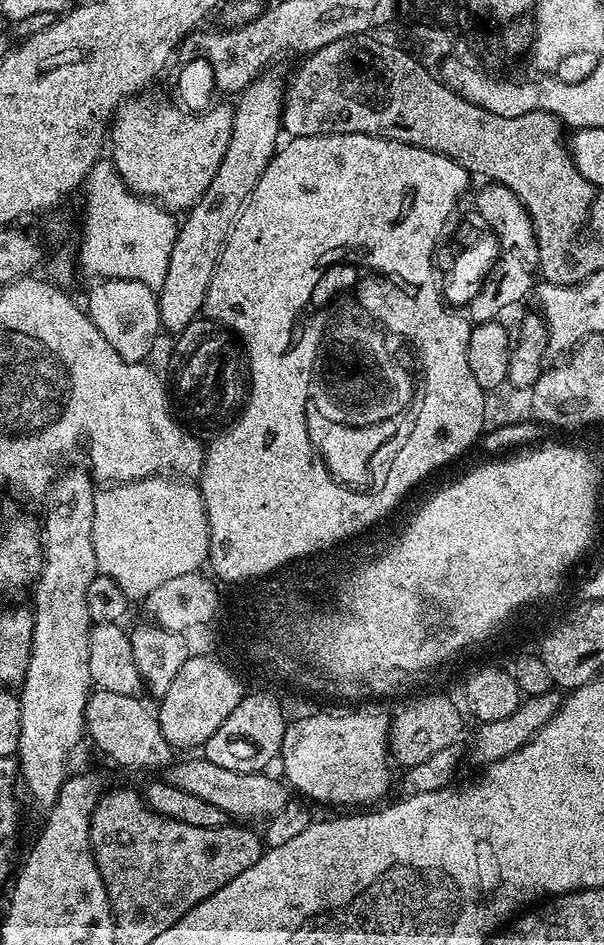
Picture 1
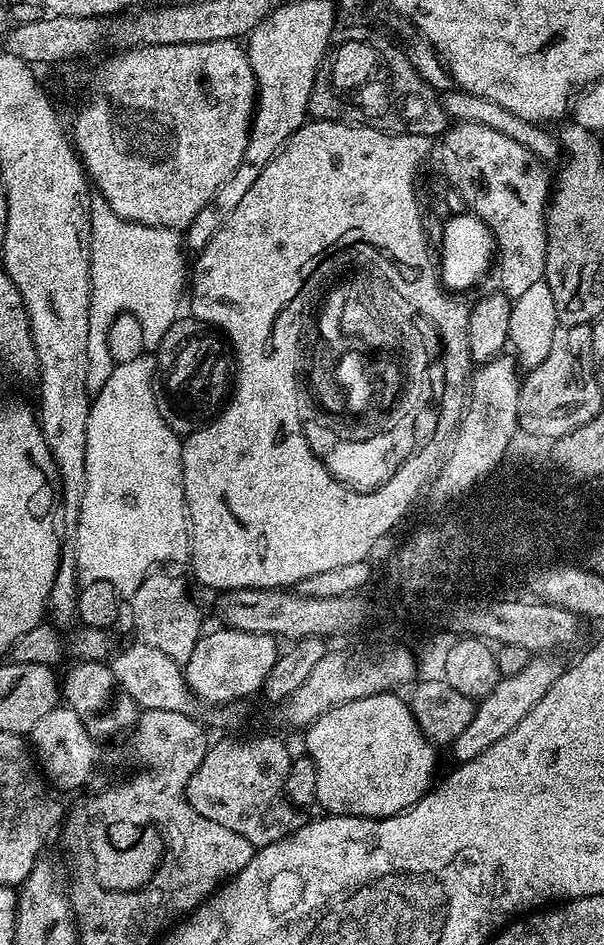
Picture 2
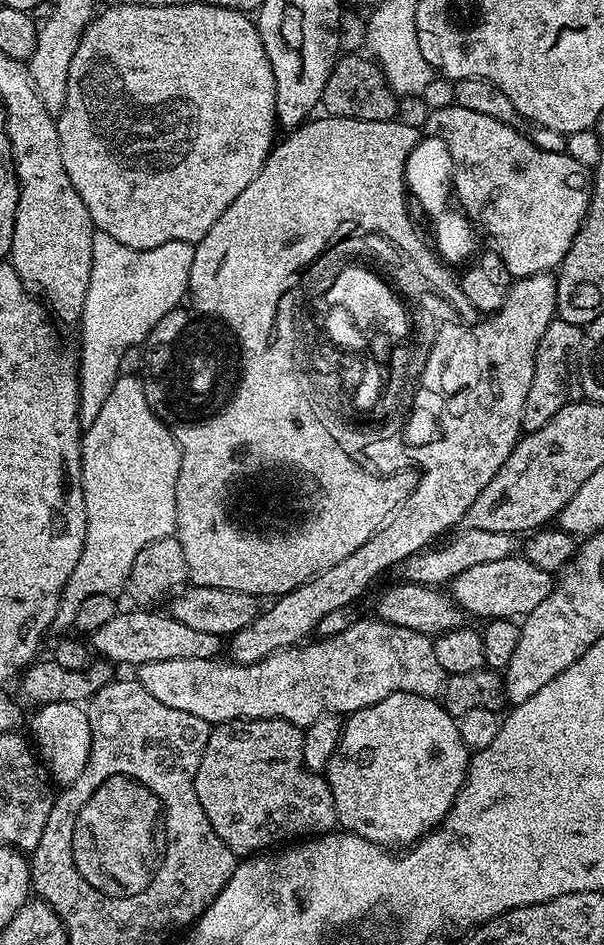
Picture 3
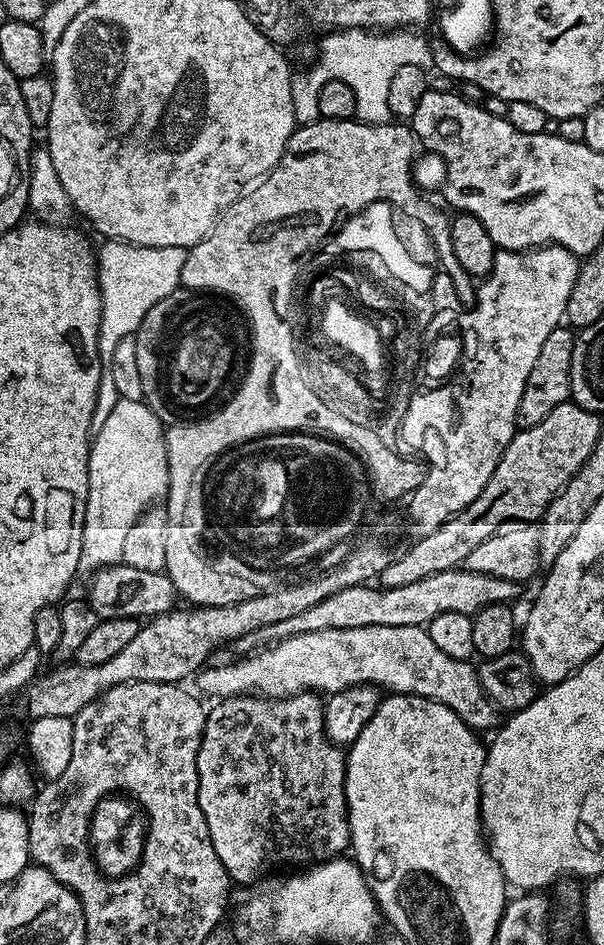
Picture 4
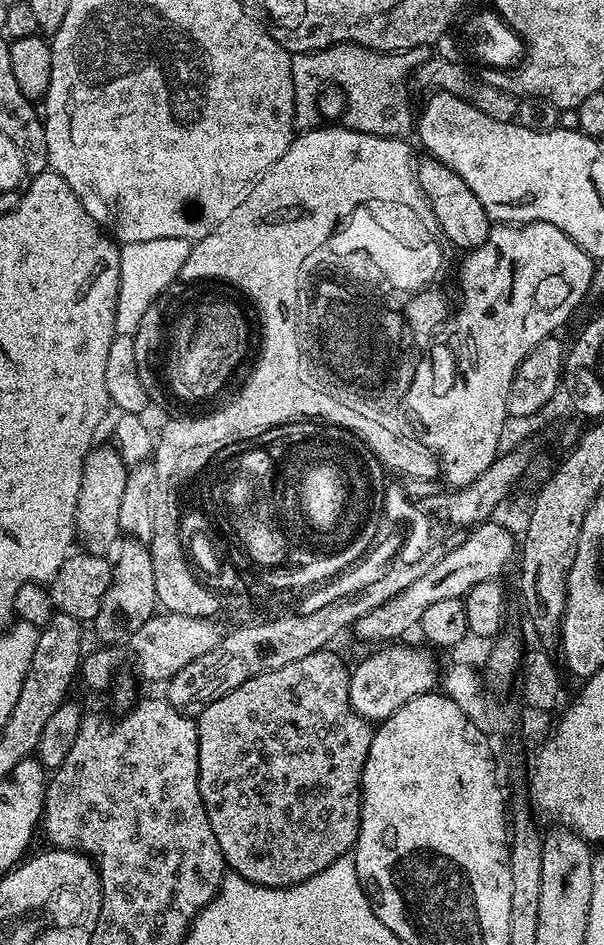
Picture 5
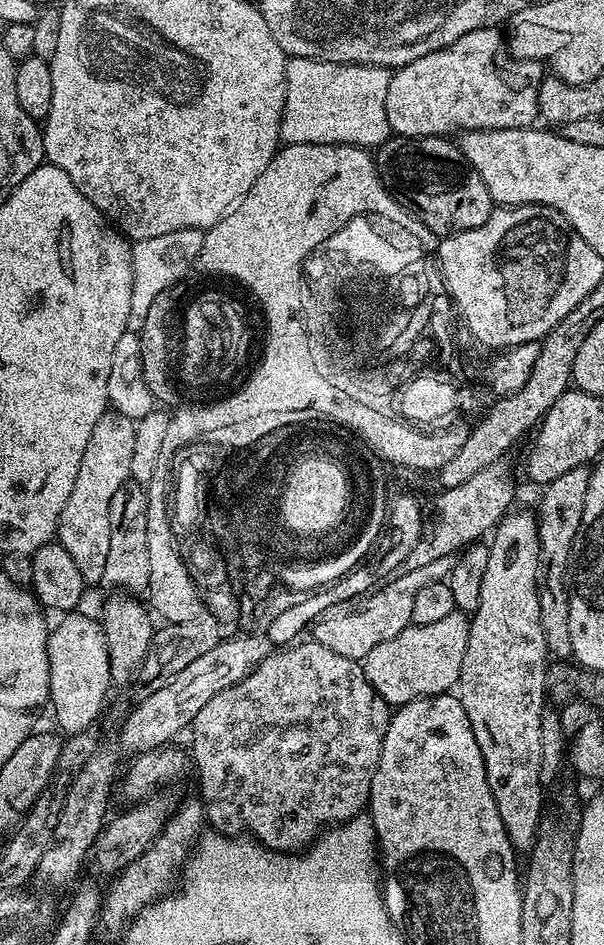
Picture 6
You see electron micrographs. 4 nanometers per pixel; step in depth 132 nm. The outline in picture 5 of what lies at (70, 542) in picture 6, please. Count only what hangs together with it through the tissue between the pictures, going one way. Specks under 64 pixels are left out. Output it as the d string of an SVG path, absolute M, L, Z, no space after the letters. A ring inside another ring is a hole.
M93 447L84 459L82 490L79 491L76 507L76 534L79 543L83 551L92 552L95 556L111 553L121 539L118 510L122 507L122 494L126 490L126 478L130 471L119 452L108 448Z

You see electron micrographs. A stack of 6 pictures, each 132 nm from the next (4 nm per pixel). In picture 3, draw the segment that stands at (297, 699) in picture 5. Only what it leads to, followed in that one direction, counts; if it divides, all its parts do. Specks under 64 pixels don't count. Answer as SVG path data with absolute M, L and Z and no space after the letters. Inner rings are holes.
M234 720L213 727L194 790L210 826L237 857L248 858L297 838L322 836L337 827L327 779L308 771L302 762L303 737L298 725L285 720Z

